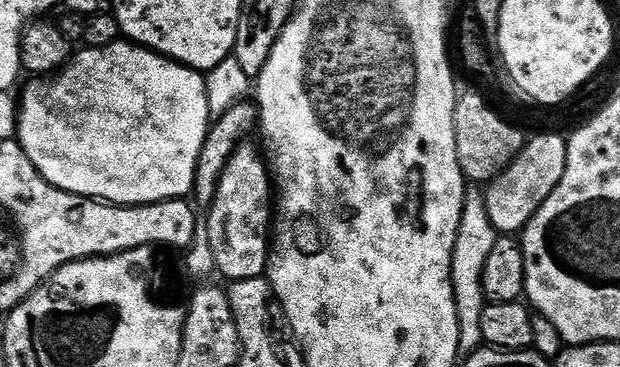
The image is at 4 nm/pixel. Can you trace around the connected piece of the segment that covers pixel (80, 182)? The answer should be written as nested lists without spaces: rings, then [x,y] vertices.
[[[118,41],[103,49],[85,47],[72,56],[71,62],[56,77],[48,81],[37,81],[19,103],[19,122],[16,138],[19,140],[27,157],[52,187],[66,191],[72,195],[82,195],[85,199],[96,199],[102,203],[114,203],[116,207],[142,207],[148,203],[158,203],[168,199],[183,199],[193,191],[193,182],[197,172],[199,153],[203,153],[203,145],[209,136],[211,116],[207,103],[207,85],[205,75],[191,67],[184,67],[174,59],[160,55],[158,51],[150,51],[132,41]]]

